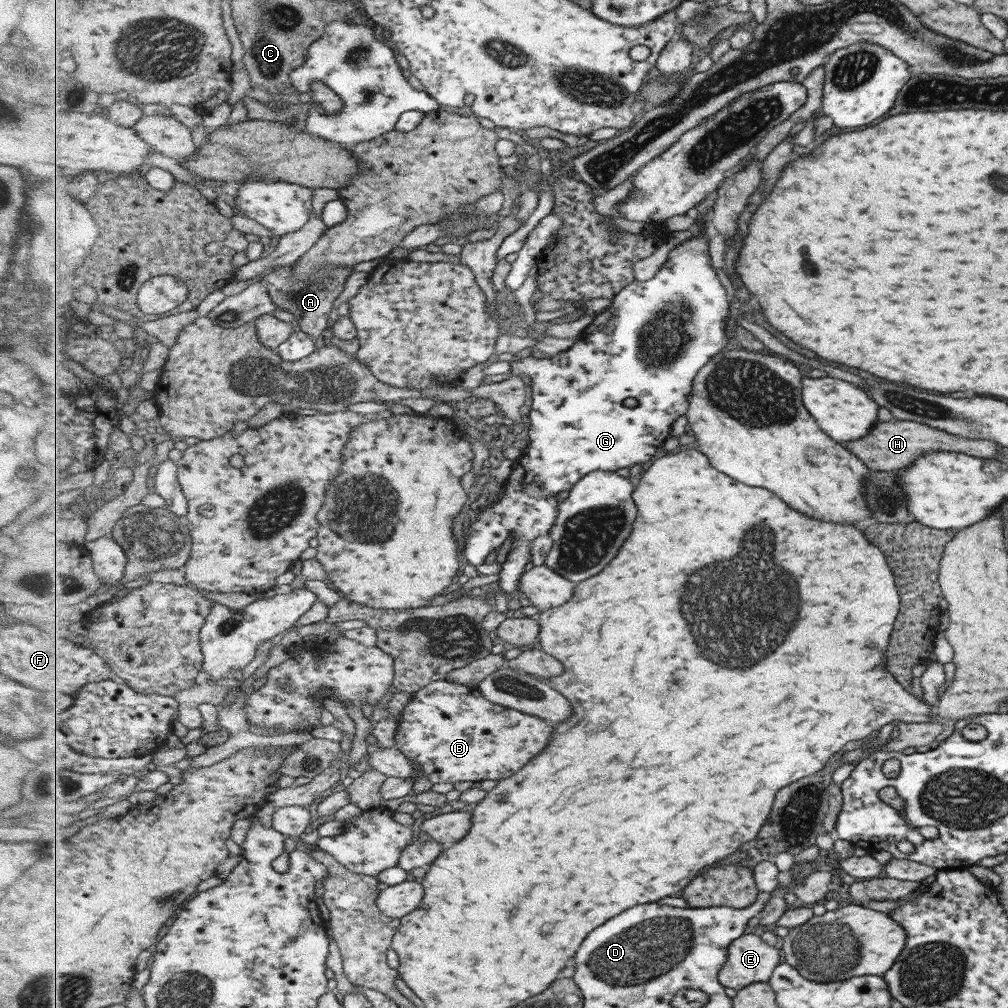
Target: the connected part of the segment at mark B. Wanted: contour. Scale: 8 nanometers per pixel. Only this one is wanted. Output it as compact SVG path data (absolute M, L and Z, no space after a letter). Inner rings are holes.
M441 679L438 681L433 681L428 684L425 688L419 690L412 694L412 698L404 707L401 717L398 720L398 728L395 734L396 748L403 751L405 756L407 756L413 763L417 763L421 766L423 770L423 775L415 778L416 774L413 776L414 780L426 777L432 784L437 783L455 783L455 782L481 782L483 780L492 781L503 781L509 779L511 776L516 776L521 769L525 767L525 764L529 764L535 756L539 756L549 744L551 744L551 738L553 738L553 728L547 726L547 721L537 717L537 715L528 715L525 712L515 710L513 708L505 707L497 703L489 701L485 698L483 691L479 690L478 686L465 686L459 683L454 683L447 679Z

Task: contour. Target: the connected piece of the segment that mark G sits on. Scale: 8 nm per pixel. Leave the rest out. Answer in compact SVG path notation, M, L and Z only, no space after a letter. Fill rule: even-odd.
M705 226L697 227L697 234L693 238L689 238L685 244L677 246L671 254L669 254L669 262L667 265L658 272L657 277L646 282L633 282L629 284L622 292L612 300L612 304L609 309L601 312L590 323L590 325L579 335L577 341L568 350L556 354L554 356L543 356L543 358L536 356L529 356L521 358L512 363L512 374L519 376L520 374L529 375L532 384L532 406L529 413L528 432L529 439L525 447L525 451L522 452L522 457L519 457L514 461L513 469L509 475L507 481L503 483L503 497L499 498L497 503L492 503L491 492L494 492L493 488L487 484L478 494L479 501L479 517L477 521L473 520L466 528L463 535L465 539L465 556L466 560L473 566L481 566L481 564L488 563L498 549L515 534L513 537L513 543L510 551L507 554L506 560L502 563L502 568L499 572L499 590L510 598L512 594L520 590L521 580L520 578L527 572L533 562L533 540L537 540L539 536L547 536L551 534L555 522L557 522L557 516L559 516L559 500L555 499L557 494L565 492L565 490L573 490L573 487L587 474L596 470L615 471L619 468L631 468L635 464L645 464L649 462L655 452L659 452L659 448L663 446L663 440L669 438L671 434L671 426L673 426L673 420L677 420L679 416L685 416L689 409L689 398L692 398L691 392L694 390L695 377L700 372L701 368L711 360L711 358L722 353L729 342L727 334L725 334L725 320L729 316L729 298L730 294L727 294L727 289L723 288L722 280L719 280L717 276L718 272L715 272L713 264L711 264L711 254L709 254L709 244L707 228ZM627 398L635 398L637 400L637 406L634 408L627 408L623 402Z

